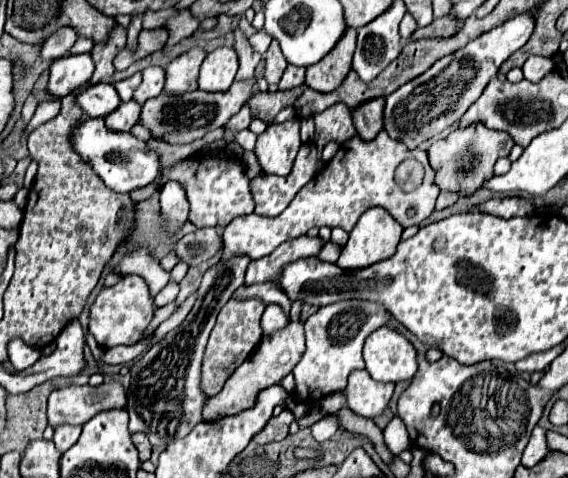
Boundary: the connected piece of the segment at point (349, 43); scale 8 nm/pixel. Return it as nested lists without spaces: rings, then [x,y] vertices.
[[[348,28],[338,46],[334,46],[334,50],[326,54],[322,62],[306,68],[306,86],[324,94],[336,90],[352,68],[354,46],[356,46],[356,30]]]

